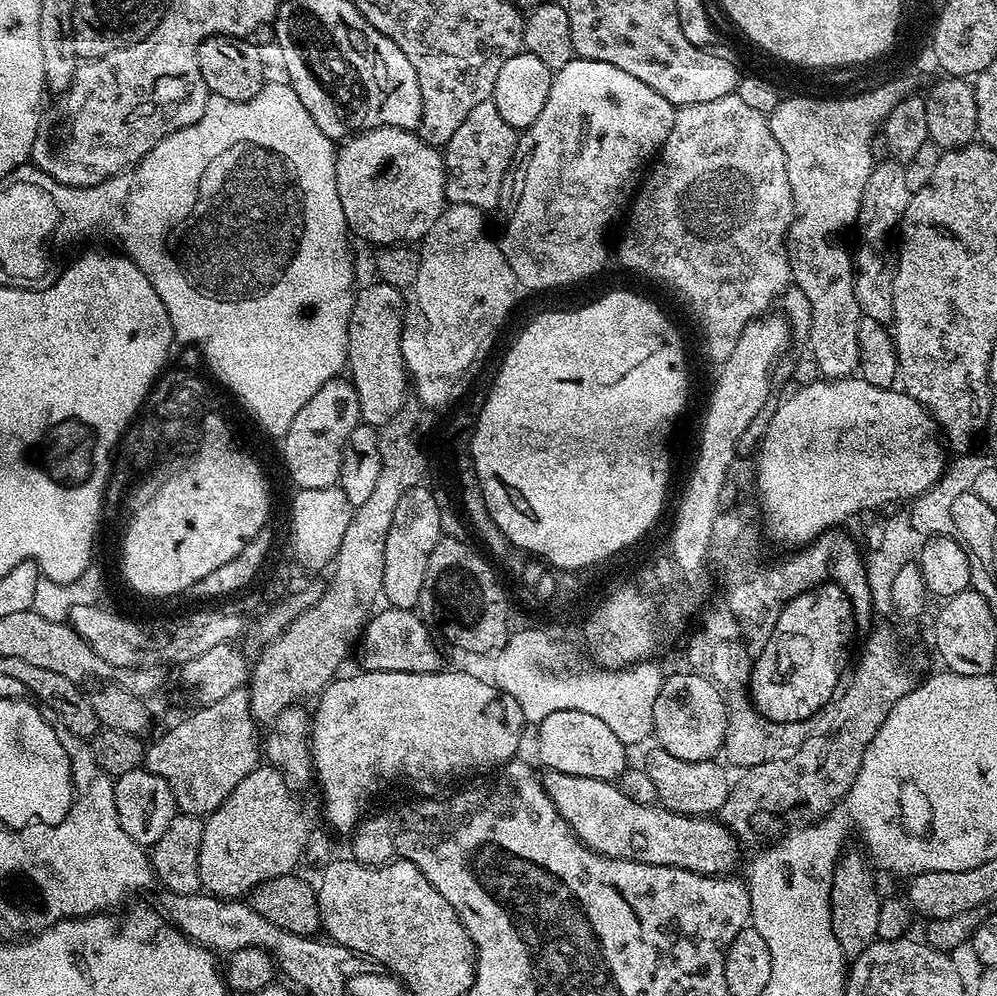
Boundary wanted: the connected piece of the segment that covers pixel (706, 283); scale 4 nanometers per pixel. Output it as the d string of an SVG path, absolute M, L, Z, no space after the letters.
M734 94L726 98L714 98L714 102L698 102L676 108L674 126L666 138L664 147L655 161L656 169L648 176L648 181L640 188L640 193L631 201L630 208L634 211L628 236L624 241L623 255L619 263L640 276L649 276L660 284L669 284L682 299L688 303L700 332L704 335L704 348L708 356L717 362L723 362L734 354L734 346L738 346L738 338L742 338L742 330L752 321L760 319L769 311L772 303L777 303L784 289L789 287L792 279L790 262L788 261L788 228L792 225L792 195L790 194L790 178L786 178L786 158L782 154L782 146L778 146L778 138L770 134L768 117L765 113L754 110L742 102Z

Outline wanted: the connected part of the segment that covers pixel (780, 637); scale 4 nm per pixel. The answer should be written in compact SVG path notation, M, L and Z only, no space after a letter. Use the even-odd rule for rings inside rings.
M831 582L817 583L789 599L772 640L751 661L750 699L761 715L776 723L792 723L812 720L819 708L829 707L842 678L844 623L851 615L847 594Z

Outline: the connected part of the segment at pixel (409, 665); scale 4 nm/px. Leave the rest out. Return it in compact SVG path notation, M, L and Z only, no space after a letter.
M385 607L385 612L377 611L369 619L359 641L358 652L360 648L359 667L366 672L438 672L441 671L442 664L438 660L432 664L432 656L424 656L434 647L434 640L428 637L430 631L429 625L415 611L407 608Z

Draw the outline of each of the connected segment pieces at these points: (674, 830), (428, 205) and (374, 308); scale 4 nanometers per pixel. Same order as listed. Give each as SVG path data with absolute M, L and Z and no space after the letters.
M548 770L543 773L542 783L561 818L572 827L572 833L600 856L684 868L714 877L731 873L728 871L736 864L737 837L719 819L678 816L663 806L639 804L626 798L615 783L598 778Z
M374 126L367 129L368 132L358 136L349 137L342 147L337 151L335 164L335 182L338 186L339 201L342 203L343 216L346 218L347 226L353 237L376 244L379 247L391 247L401 244L414 244L424 239L425 235L431 230L434 222L446 209L447 196L445 194L445 164L443 153L419 138L417 133L405 128Z
M373 282L355 293L348 319L347 375L358 394L363 423L379 426L390 422L410 400L410 377L402 354L406 296L401 289Z

